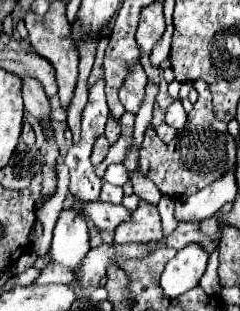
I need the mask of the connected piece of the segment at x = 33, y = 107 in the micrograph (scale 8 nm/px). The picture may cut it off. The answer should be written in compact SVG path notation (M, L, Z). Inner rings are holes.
M29 77L23 79L23 99L25 99L25 109L29 113L33 113L39 123L49 119L49 115L51 115L49 97L45 95L43 85L39 81L29 79Z

